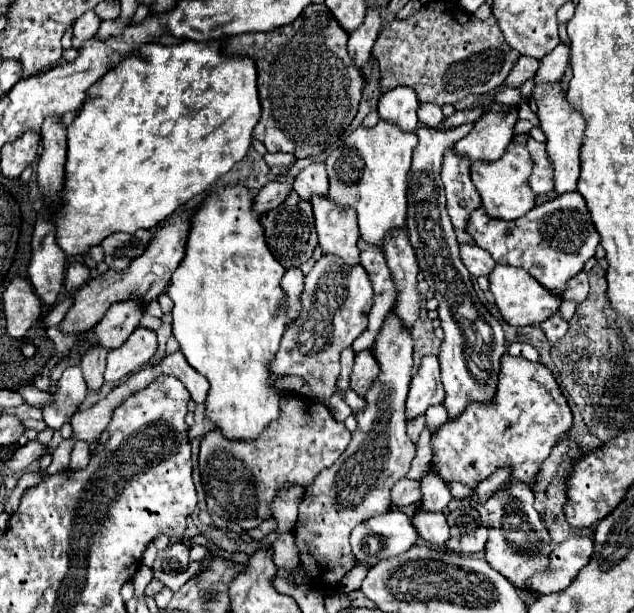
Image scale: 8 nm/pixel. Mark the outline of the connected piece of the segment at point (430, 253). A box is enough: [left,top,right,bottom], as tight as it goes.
[407,123,505,420]

